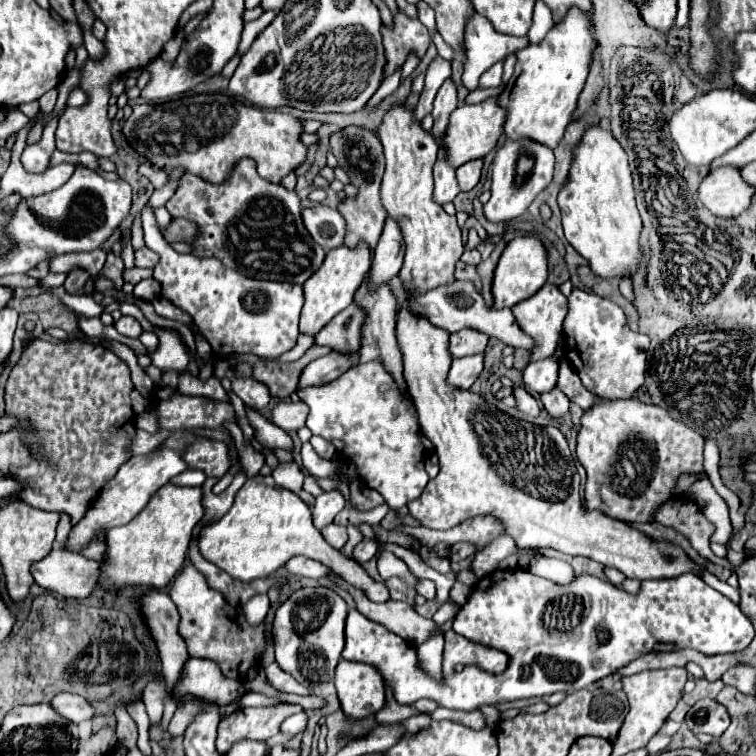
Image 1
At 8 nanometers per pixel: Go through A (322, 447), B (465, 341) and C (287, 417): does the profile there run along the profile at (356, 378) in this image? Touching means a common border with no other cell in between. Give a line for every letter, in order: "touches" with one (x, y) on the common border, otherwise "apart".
A: touches (322, 437)
B: apart
C: touches (307, 410)

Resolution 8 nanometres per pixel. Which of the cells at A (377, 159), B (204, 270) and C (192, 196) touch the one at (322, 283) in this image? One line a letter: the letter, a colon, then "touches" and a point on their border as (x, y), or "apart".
A: touches (358, 245)
B: touches (300, 310)
C: touches (316, 271)

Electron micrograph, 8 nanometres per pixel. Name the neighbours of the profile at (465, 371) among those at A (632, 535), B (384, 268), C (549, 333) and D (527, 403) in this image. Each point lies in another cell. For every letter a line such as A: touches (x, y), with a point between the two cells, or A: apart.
A: touches (453, 384)
B: apart
C: apart
D: apart

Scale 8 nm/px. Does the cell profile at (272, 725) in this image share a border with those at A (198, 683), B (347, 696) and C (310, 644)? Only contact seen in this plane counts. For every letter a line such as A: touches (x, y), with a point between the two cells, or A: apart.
A: touches (227, 704)
B: apart
C: apart

